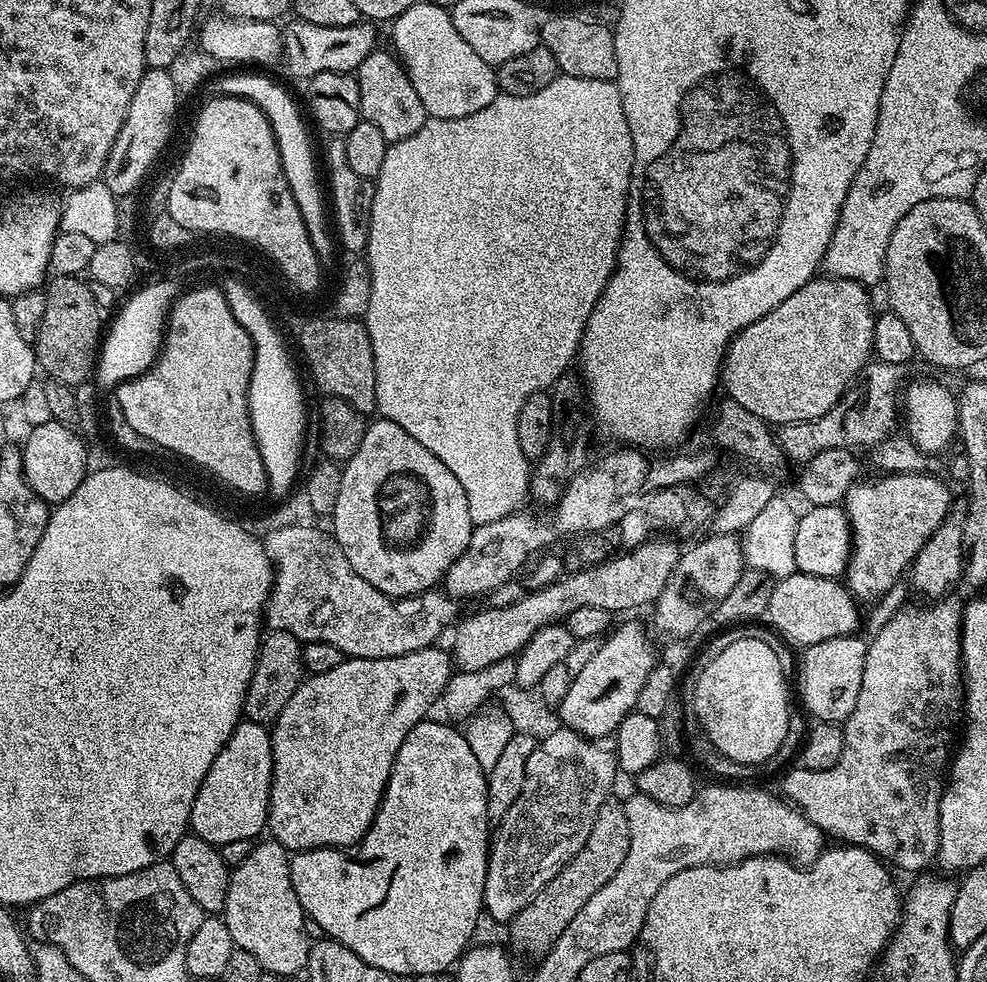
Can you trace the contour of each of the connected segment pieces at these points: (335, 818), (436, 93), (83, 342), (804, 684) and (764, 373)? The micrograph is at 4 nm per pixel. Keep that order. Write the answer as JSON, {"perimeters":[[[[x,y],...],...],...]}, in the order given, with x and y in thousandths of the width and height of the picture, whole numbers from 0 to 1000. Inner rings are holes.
{"perimeters":[[[[446,658],[419,662],[415,666],[406,668],[388,668],[378,672],[363,672],[360,670],[350,670],[338,682],[330,682],[330,686],[321,688],[313,687],[305,692],[302,703],[298,703],[298,711],[290,715],[290,723],[282,727],[282,731],[275,738],[276,746],[276,799],[274,800],[274,813],[272,814],[272,837],[271,846],[275,854],[281,859],[292,865],[293,869],[299,870],[309,868],[315,864],[353,864],[356,859],[361,859],[372,849],[375,841],[379,837],[381,827],[385,823],[385,815],[389,811],[389,801],[393,799],[393,793],[399,780],[399,772],[411,756],[411,747],[419,743],[427,733],[435,728],[438,716],[445,714],[450,707],[450,701],[454,697],[454,691],[458,689],[460,683],[460,672],[446,661]]],[[[419,2],[406,16],[396,21],[397,41],[401,44],[400,56],[408,65],[428,108],[432,108],[439,122],[472,120],[484,116],[488,108],[496,108],[505,97],[505,87],[499,66],[488,63],[472,39],[460,31],[458,13],[445,8],[440,2]]],[[[58,280],[48,286],[47,320],[43,320],[34,347],[36,369],[44,382],[50,387],[74,393],[88,388],[94,382],[103,353],[103,315],[93,298],[93,289],[85,287],[80,281]]],[[[864,646],[862,648],[854,648],[853,650],[837,650],[837,654],[829,654],[828,656],[820,656],[814,661],[815,673],[811,676],[811,713],[815,716],[814,724],[818,726],[820,730],[826,731],[828,734],[837,737],[849,737],[854,738],[855,734],[858,733],[859,728],[865,723],[865,719],[869,716],[869,703],[873,699],[873,678],[877,678],[877,666],[879,665],[879,657],[873,651],[870,652],[870,647]]],[[[831,279],[821,287],[817,287],[817,291],[804,295],[804,299],[800,299],[800,303],[796,303],[796,308],[784,312],[784,316],[780,316],[780,320],[768,324],[768,328],[760,328],[760,332],[756,332],[751,338],[743,342],[742,349],[738,351],[734,365],[732,395],[738,398],[735,399],[737,406],[748,409],[748,413],[756,413],[756,418],[760,418],[760,422],[768,422],[768,426],[772,426],[780,434],[793,434],[804,430],[813,430],[814,428],[824,428],[833,422],[837,422],[837,418],[844,415],[855,404],[855,398],[871,382],[875,372],[884,366],[883,349],[886,348],[886,328],[889,319],[883,318],[883,305],[879,302],[879,297],[880,294],[876,290],[864,285],[854,285],[848,281]]]]}

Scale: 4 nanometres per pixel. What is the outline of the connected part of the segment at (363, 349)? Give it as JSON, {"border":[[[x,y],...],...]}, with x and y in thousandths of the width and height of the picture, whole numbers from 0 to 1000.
{"border":[[[333,320],[311,327],[303,335],[304,358],[312,370],[316,387],[328,403],[341,403],[370,422],[381,420],[381,386],[379,385],[379,356],[368,325]]]}

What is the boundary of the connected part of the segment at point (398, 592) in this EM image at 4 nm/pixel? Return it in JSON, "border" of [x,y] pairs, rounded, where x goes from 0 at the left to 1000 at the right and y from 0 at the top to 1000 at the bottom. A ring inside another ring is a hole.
{"border":[[[381,426],[378,432],[376,429],[370,435],[367,454],[363,454],[363,458],[359,458],[359,462],[348,474],[347,499],[342,499],[342,511],[334,523],[335,530],[335,541],[338,543],[341,552],[347,556],[355,576],[359,576],[361,584],[367,589],[371,589],[371,593],[375,593],[375,597],[382,599],[387,606],[402,609],[425,607],[427,603],[441,600],[449,592],[454,577],[465,568],[468,560],[472,560],[480,537],[476,527],[476,515],[473,513],[472,499],[468,497],[467,491],[464,491],[460,483],[440,462],[436,462],[436,458],[432,458],[432,454],[428,454],[428,450],[415,446],[415,442],[411,442],[411,438],[407,438],[407,434],[388,426]]]}

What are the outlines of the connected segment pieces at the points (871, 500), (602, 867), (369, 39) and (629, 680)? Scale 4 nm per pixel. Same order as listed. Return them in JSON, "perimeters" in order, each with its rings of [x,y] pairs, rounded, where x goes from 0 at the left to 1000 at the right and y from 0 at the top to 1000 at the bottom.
{"perimeters":[[[[906,481],[889,484],[889,489],[872,487],[853,510],[856,523],[859,524],[859,535],[863,538],[863,563],[859,569],[857,598],[868,612],[892,611],[912,591],[912,586],[919,584],[924,576],[924,570],[934,560],[936,553],[954,536],[952,525],[952,495],[957,490],[951,484],[944,485],[940,481]]],[[[623,814],[617,815],[606,825],[606,833],[602,833],[602,841],[598,845],[598,853],[592,858],[592,864],[564,892],[557,894],[545,910],[517,938],[519,944],[519,961],[527,969],[535,974],[550,975],[559,966],[559,961],[565,959],[569,947],[598,919],[601,910],[606,910],[622,890],[626,890],[626,882],[634,878],[634,870],[638,866],[638,840],[634,838],[631,818]]],[[[297,19],[293,29],[287,30],[288,55],[286,65],[292,68],[296,77],[301,77],[304,84],[311,84],[315,77],[323,73],[355,73],[360,74],[361,68],[376,53],[382,52],[381,29],[377,22],[362,22],[355,26],[318,26],[318,22]]],[[[636,629],[629,640],[623,638],[604,661],[602,670],[590,678],[586,690],[573,703],[573,711],[565,718],[566,736],[587,749],[605,756],[611,755],[611,749],[619,751],[630,731],[641,724],[646,715],[646,707],[659,690],[659,682],[667,675],[665,664],[652,645],[652,640],[646,632]]]]}

